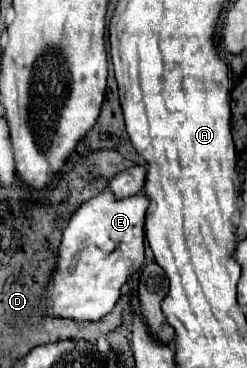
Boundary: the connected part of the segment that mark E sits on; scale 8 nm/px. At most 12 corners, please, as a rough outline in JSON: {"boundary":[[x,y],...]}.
{"boundary":[[146,165],[64,229],[48,313],[98,321],[144,265]]}

